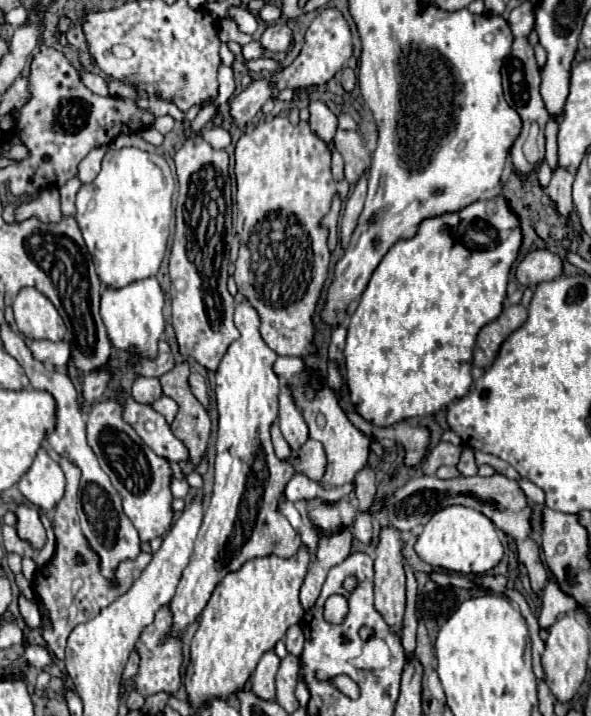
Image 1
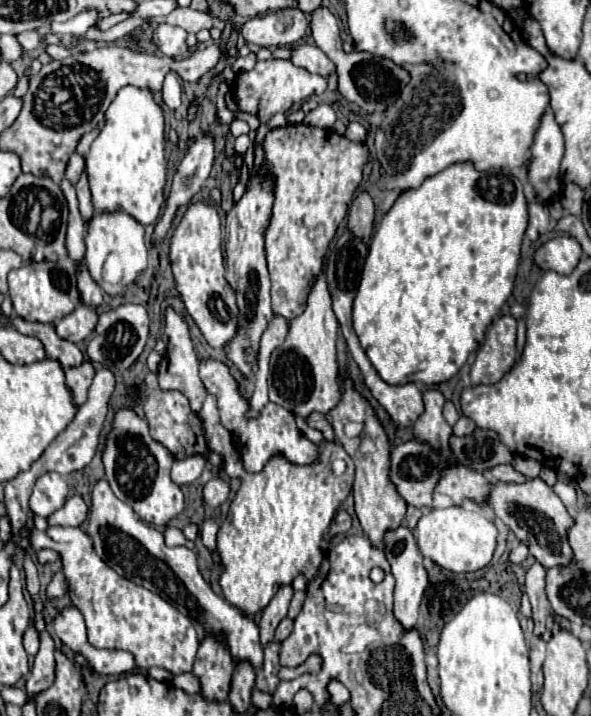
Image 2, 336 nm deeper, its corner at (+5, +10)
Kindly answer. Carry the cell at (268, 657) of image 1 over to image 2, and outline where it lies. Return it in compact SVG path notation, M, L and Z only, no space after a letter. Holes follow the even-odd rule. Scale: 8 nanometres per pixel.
M292 584L282 586L282 588L274 594L274 598L270 600L270 604L262 610L262 616L260 616L260 622L258 622L262 646L266 646L268 642L272 642L276 626L280 624L282 618L286 618L286 612L288 612L288 604L290 604L290 600L292 600L292 594L294 594Z

